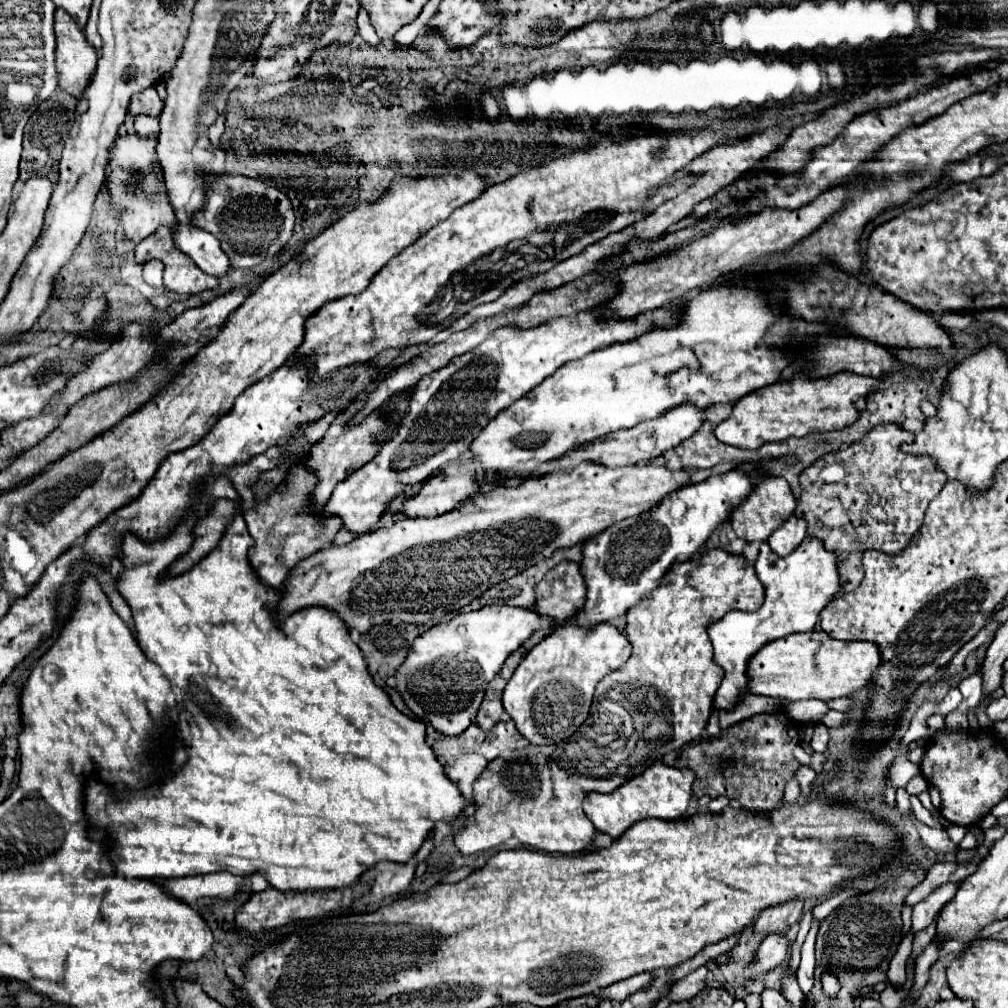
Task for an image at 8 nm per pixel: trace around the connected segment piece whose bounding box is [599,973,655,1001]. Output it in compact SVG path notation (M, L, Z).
M651 973L633 975L633 977L629 977L629 979L623 979L623 981L619 981L619 983L613 983L613 985L609 985L609 987L605 987L599 997L601 997L601 999L609 999L609 1001L625 1001L625 999L631 997L633 993L651 987L653 979L655 979L655 975L651 975Z

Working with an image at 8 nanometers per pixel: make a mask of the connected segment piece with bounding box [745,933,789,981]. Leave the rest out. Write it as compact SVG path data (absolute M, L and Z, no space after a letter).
M767 935L759 949L755 951L755 957L753 957L753 963L749 963L747 971L745 971L745 977L755 981L759 973L765 973L765 971L771 971L775 967L779 967L783 961L785 961L785 955L787 955L787 947L789 947L789 939L785 935Z

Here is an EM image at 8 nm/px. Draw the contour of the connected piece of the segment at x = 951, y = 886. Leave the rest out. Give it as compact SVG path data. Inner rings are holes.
M943 883L941 887L937 887L937 891L933 891L927 899L923 899L913 907L913 925L911 925L913 933L925 929L935 921L941 907L949 903L949 899L953 899L953 895L957 893L957 887L959 887L957 883Z

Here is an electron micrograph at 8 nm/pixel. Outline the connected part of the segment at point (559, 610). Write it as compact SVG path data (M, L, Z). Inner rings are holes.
M563 561L535 585L533 611L551 619L553 627L559 627L585 605L585 593L587 587L579 563Z

